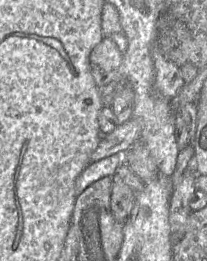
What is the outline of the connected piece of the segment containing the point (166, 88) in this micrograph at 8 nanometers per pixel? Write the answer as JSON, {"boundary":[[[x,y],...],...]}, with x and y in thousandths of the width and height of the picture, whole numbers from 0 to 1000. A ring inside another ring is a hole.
{"boundary":[[[758,149],[729,211],[749,264],[744,333],[773,364],[831,387],[894,322],[870,257],[792,215],[758,176]]]}

